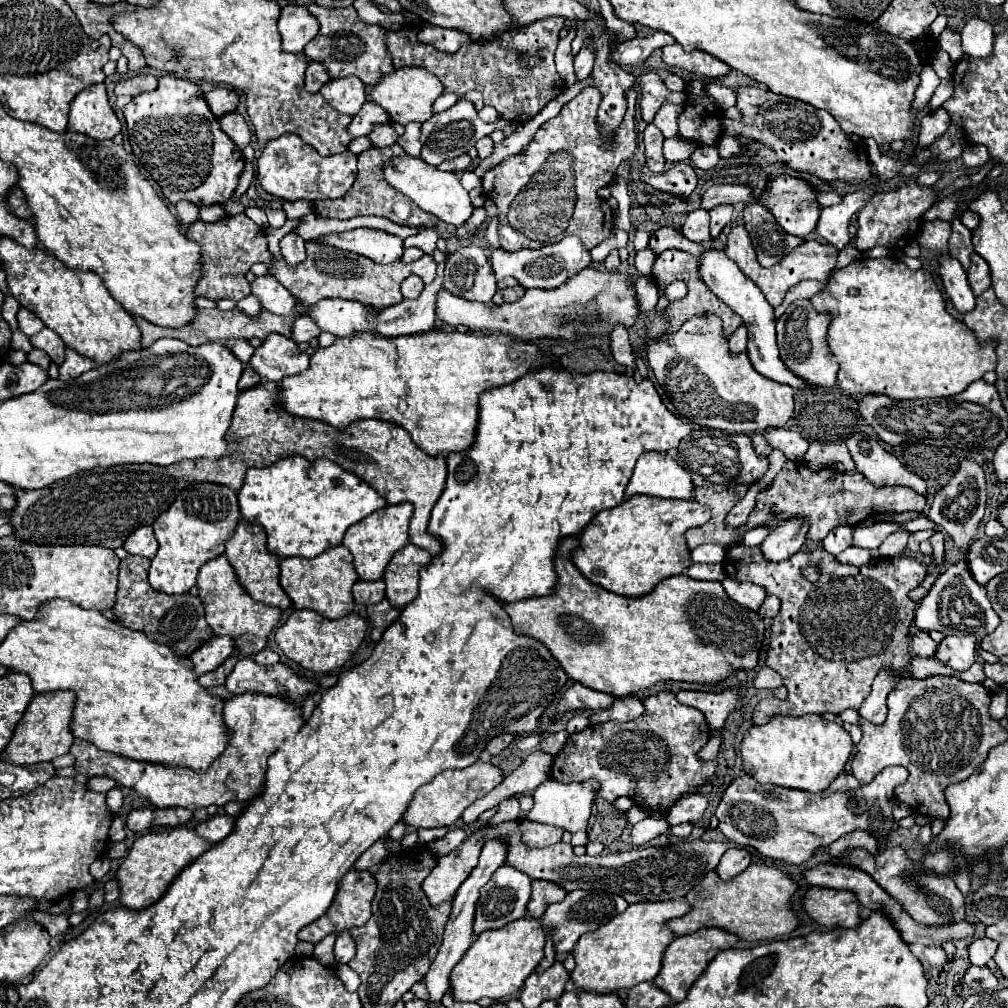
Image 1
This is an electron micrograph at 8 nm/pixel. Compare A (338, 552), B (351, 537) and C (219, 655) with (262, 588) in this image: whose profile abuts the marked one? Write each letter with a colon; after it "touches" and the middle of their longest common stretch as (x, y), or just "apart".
A: touches (280, 584)
B: apart
C: apart

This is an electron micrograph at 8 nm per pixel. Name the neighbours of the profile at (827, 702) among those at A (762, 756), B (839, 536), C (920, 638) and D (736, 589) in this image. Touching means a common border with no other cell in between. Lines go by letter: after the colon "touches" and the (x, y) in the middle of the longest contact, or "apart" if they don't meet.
A: touches (788, 715)
B: touches (826, 551)
C: touches (909, 646)
D: touches (748, 582)

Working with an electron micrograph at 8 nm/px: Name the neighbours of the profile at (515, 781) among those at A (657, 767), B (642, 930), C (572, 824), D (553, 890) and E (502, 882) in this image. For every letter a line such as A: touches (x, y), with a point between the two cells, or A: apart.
A: touches (552, 766)
B: apart
C: touches (540, 784)
D: apart
E: apart

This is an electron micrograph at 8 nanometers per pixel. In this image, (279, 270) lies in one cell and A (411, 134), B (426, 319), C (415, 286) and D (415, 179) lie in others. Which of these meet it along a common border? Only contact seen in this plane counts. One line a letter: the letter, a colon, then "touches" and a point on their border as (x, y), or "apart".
A: apart
B: touches (355, 300)
C: touches (407, 277)
D: apart

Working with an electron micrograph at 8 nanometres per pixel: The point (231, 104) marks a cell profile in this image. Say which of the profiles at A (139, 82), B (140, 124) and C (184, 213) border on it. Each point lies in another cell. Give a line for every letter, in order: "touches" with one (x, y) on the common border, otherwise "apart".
A: apart
B: touches (209, 107)
C: apart

